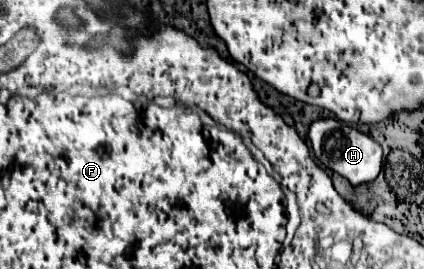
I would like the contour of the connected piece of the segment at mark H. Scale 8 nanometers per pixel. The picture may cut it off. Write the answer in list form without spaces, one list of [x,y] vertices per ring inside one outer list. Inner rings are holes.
[[[320,118],[316,122],[312,122],[310,130],[308,130],[308,138],[314,150],[314,156],[320,164],[324,164],[326,168],[338,172],[340,176],[348,178],[350,184],[364,184],[364,182],[372,182],[380,170],[382,170],[382,146],[372,140],[370,136],[362,134],[360,130],[334,120],[334,118]]]

